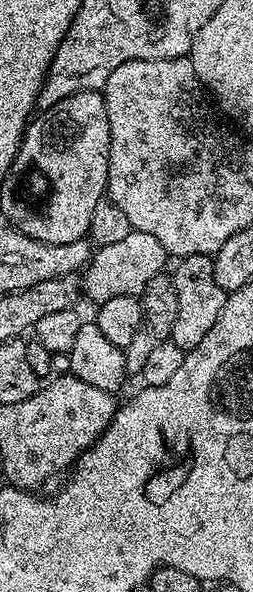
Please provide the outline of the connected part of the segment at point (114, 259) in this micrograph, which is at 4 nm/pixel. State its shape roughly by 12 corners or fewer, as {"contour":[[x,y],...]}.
{"contour":[[131,230],[97,247],[80,290],[101,304],[141,296],[167,269],[164,244]]}

